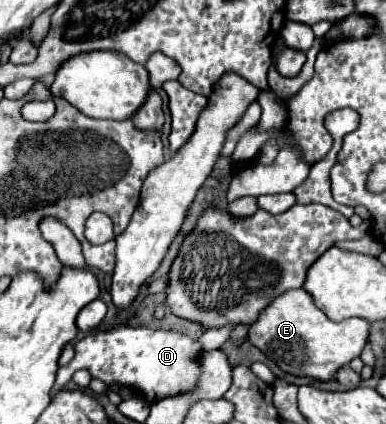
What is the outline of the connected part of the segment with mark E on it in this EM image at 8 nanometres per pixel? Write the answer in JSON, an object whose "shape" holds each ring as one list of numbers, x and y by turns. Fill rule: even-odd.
{"shape":[[305,289,285,291,265,311,259,313,257,321,249,327,249,341,273,359,285,373,297,377,313,377,319,381,333,379,335,371,347,365,351,359,361,355,363,345,369,337,369,321,345,319,341,323,325,317,309,297]]}

